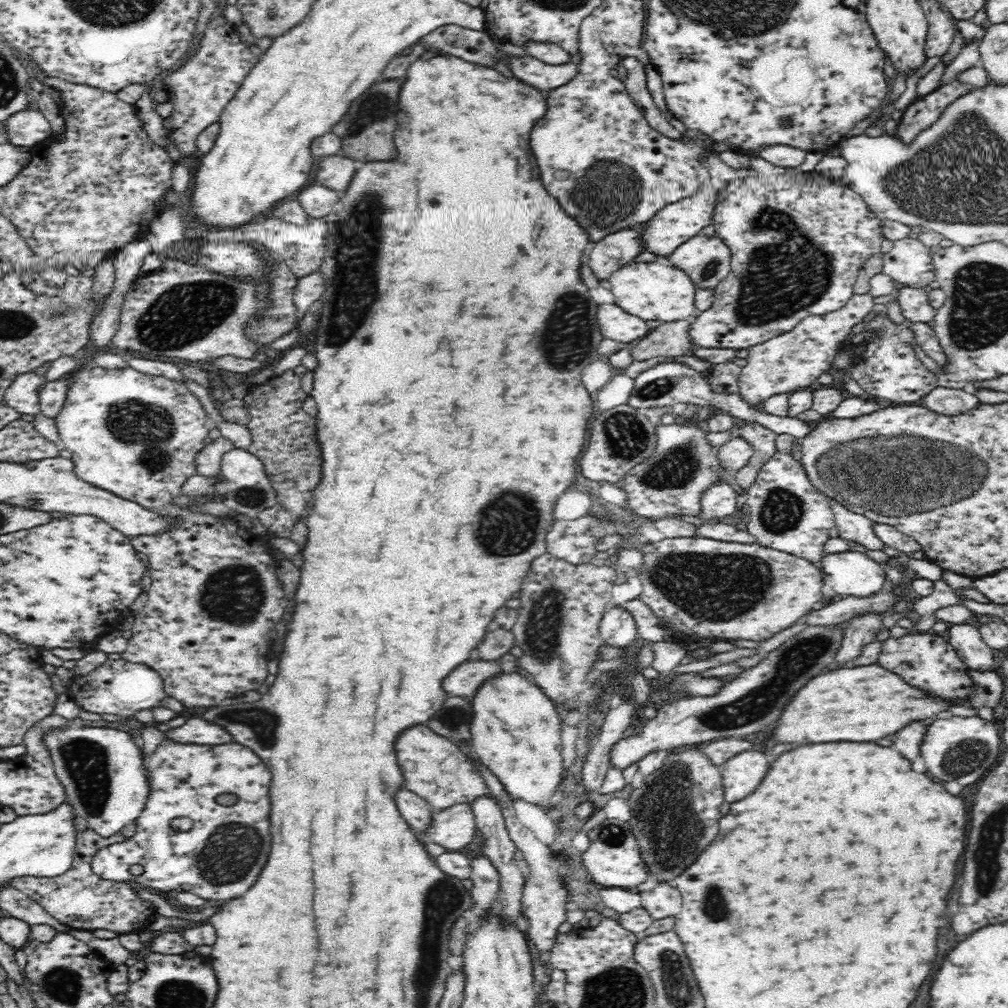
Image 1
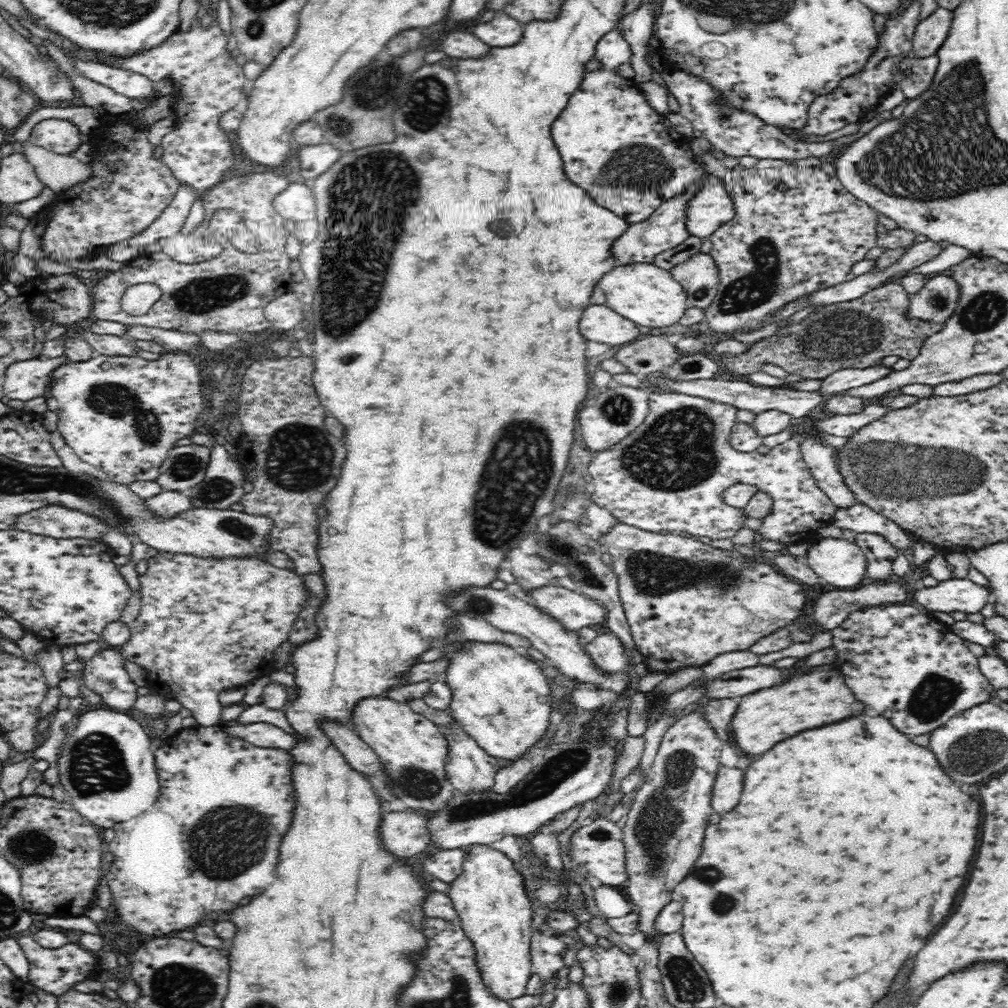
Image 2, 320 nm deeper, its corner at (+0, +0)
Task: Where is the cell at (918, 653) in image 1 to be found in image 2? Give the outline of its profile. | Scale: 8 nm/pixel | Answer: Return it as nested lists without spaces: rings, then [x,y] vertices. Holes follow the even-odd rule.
[[[874,604],[852,610],[844,622],[831,630],[831,634],[836,664],[844,670],[842,674],[850,678],[846,684],[856,700],[864,702],[868,710],[876,712],[870,716],[886,716],[894,724],[894,728],[908,734],[908,737],[931,733],[953,716],[990,700],[993,686],[980,670],[979,658],[945,623],[912,605]]]

